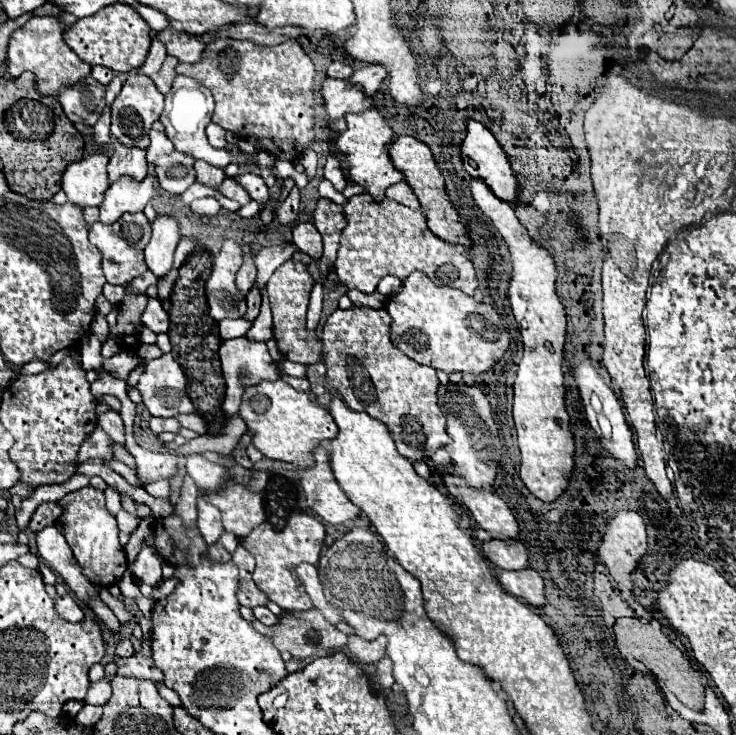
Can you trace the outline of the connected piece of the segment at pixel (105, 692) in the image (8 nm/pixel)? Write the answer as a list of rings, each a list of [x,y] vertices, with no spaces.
[[[100,679],[96,683],[90,683],[88,695],[86,695],[84,703],[90,703],[90,705],[106,705],[108,699],[110,699],[110,695],[112,695],[110,681],[108,679]]]

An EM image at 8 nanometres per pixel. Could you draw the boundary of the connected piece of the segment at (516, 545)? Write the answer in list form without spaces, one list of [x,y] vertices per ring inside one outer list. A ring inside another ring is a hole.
[[[490,539],[480,545],[484,557],[502,569],[524,569],[528,565],[526,547],[520,541]]]

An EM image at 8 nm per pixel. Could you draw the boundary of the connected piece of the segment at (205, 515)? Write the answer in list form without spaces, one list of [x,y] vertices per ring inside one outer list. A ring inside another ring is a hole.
[[[198,497],[198,529],[208,545],[216,543],[218,537],[224,533],[220,509],[210,505],[204,497]]]

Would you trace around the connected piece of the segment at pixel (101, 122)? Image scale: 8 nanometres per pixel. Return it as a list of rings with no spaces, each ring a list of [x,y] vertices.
[[[106,107],[98,119],[98,123],[92,127],[94,139],[98,145],[106,145],[110,141],[110,109]]]

